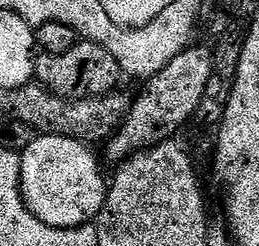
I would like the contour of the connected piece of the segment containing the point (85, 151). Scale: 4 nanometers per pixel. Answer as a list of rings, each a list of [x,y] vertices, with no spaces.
[[[35,135],[35,138],[20,155],[22,157],[22,200],[26,209],[40,222],[53,228],[79,228],[97,221],[102,207],[106,205],[108,176],[102,173],[98,160],[94,157],[95,149],[82,143],[81,140],[63,136]]]

